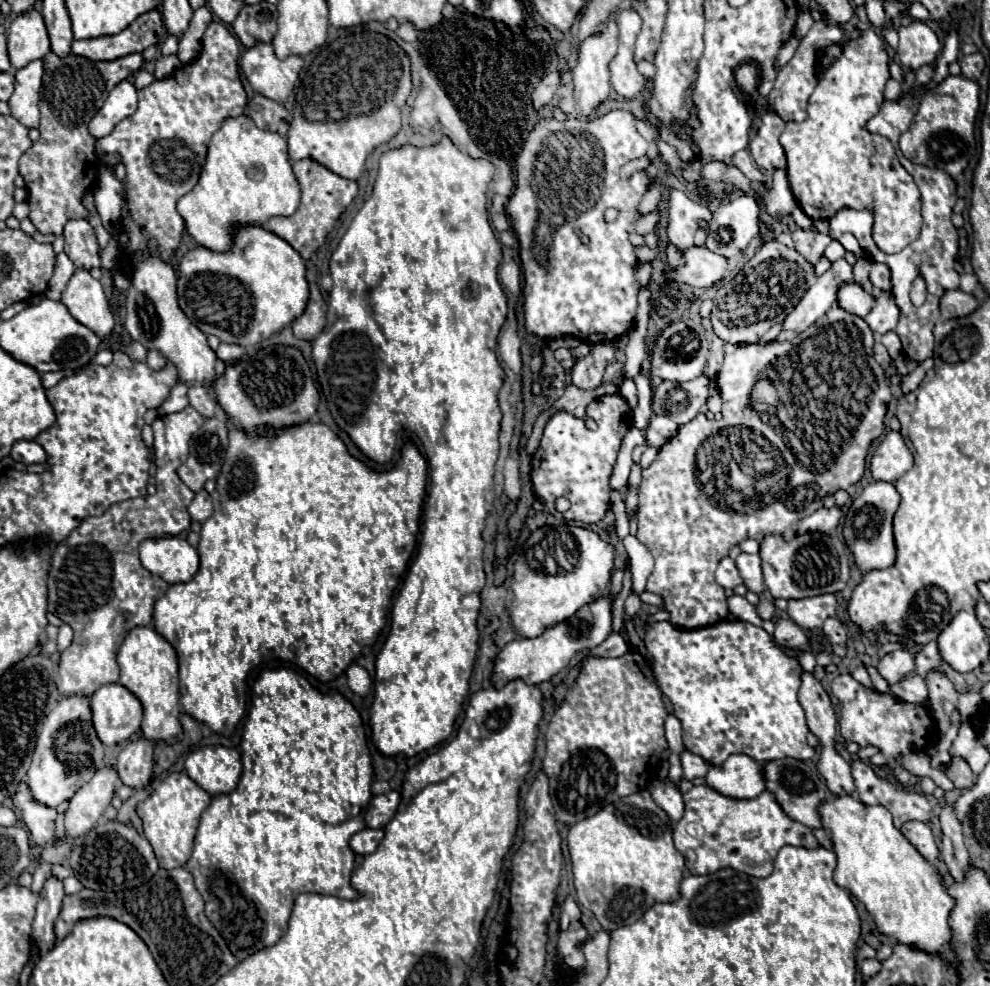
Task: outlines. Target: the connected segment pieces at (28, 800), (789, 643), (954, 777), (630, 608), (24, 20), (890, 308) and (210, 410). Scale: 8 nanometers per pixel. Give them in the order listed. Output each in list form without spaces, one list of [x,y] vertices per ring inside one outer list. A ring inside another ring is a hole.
[[[21,782],[13,794],[13,806],[21,810],[23,822],[31,830],[33,840],[39,846],[49,846],[55,842],[55,818],[57,812],[37,800],[33,800],[27,782]]]
[[[775,618],[775,632],[773,638],[777,644],[787,646],[787,648],[795,648],[795,650],[809,650],[809,638],[807,634],[789,618]]]
[[[951,758],[951,762],[945,766],[945,776],[955,784],[955,788],[963,790],[963,788],[971,788],[973,786],[973,772],[969,768],[969,764],[963,758]]]
[[[631,592],[629,598],[625,600],[625,622],[631,622],[639,612],[639,608],[641,608],[641,600]]]
[[[31,8],[19,14],[7,30],[7,42],[9,42],[9,58],[15,68],[23,68],[31,60],[43,58],[51,48],[41,12]]]
[[[881,292],[881,296],[875,300],[875,308],[865,316],[865,322],[869,328],[877,334],[885,334],[889,330],[895,330],[899,322],[899,308],[893,300],[891,292]]]
[[[191,386],[187,396],[189,396],[189,404],[197,412],[201,412],[205,418],[211,418],[215,414],[217,402],[215,402],[215,398],[209,394],[209,390],[205,386]]]

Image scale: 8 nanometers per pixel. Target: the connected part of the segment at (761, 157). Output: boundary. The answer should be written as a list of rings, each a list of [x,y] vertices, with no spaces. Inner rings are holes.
[[[767,112],[763,116],[761,128],[751,138],[749,150],[751,150],[753,158],[755,158],[755,162],[759,164],[759,168],[763,168],[767,172],[773,172],[777,168],[787,166],[783,146],[779,144],[779,136],[781,136],[783,128],[785,128],[785,122],[777,114]]]

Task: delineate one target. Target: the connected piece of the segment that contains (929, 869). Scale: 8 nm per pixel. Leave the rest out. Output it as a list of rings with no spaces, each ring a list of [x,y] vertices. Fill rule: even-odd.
[[[847,794],[825,798],[819,804],[819,816],[837,854],[833,880],[865,904],[877,930],[901,944],[941,954],[951,966],[957,966],[947,924],[955,900],[945,892],[937,870],[893,826],[891,812],[883,806],[861,804]]]

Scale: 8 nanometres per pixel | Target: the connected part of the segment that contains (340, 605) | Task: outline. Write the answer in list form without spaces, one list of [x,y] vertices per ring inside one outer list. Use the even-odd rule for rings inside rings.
[[[305,422],[297,424],[297,428],[285,428],[277,434],[277,438],[269,436],[249,436],[241,428],[229,428],[229,448],[227,458],[217,476],[217,488],[211,494],[215,512],[209,518],[211,524],[203,524],[201,542],[197,546],[201,564],[191,582],[173,584],[167,588],[161,600],[155,602],[155,630],[163,634],[177,650],[179,656],[179,694],[185,712],[199,722],[211,726],[213,732],[231,736],[235,732],[237,722],[245,714],[247,706],[247,676],[249,672],[261,664],[263,650],[273,650],[279,658],[295,662],[299,656],[299,668],[319,678],[321,682],[329,682],[345,672],[349,664],[353,664],[365,646],[371,646],[379,632],[387,622],[387,612],[391,606],[393,590],[397,588],[401,576],[405,574],[407,562],[415,550],[415,536],[420,532],[422,507],[426,497],[425,482],[427,482],[427,462],[417,450],[413,442],[405,442],[401,448],[401,458],[393,466],[393,470],[375,472],[361,460],[349,454],[345,442],[323,422]]]

